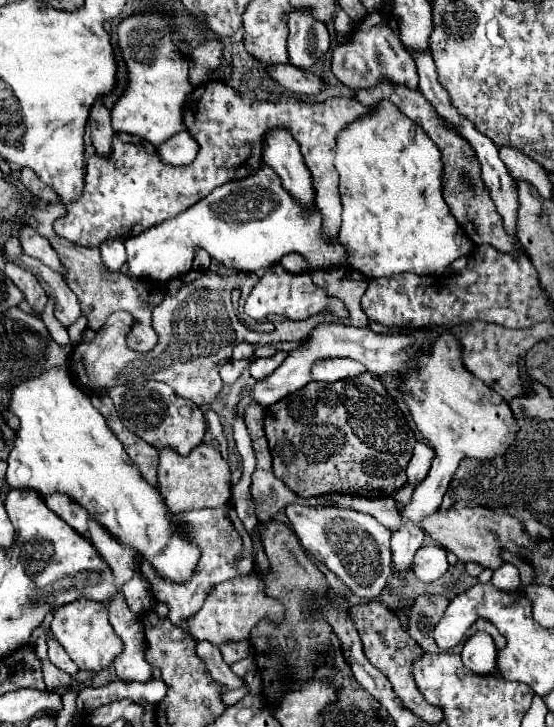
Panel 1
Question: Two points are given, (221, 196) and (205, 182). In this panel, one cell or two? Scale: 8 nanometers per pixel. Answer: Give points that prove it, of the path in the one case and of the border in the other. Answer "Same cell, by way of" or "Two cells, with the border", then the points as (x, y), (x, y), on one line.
Two cells, with the border (167, 221), (195, 205), (200, 199), (210, 195), (216, 187), (225, 185), (228, 181), (245, 179), (253, 175), (263, 161)

